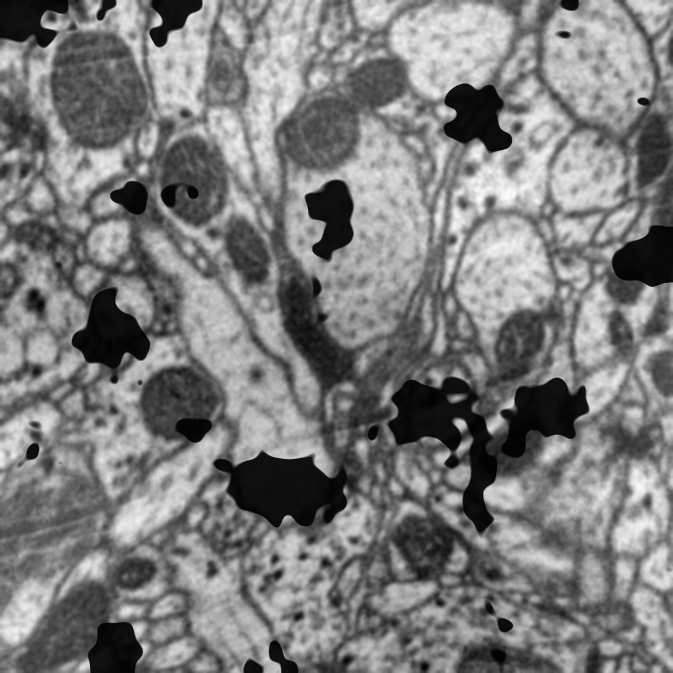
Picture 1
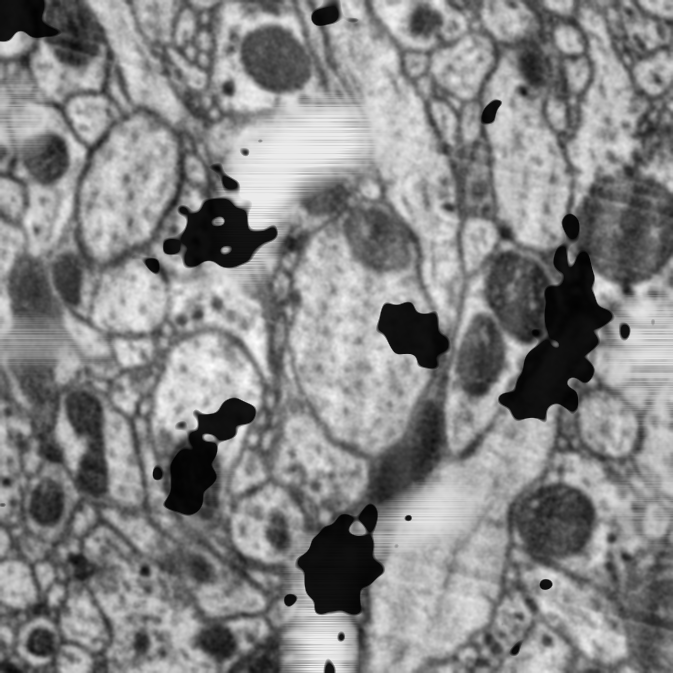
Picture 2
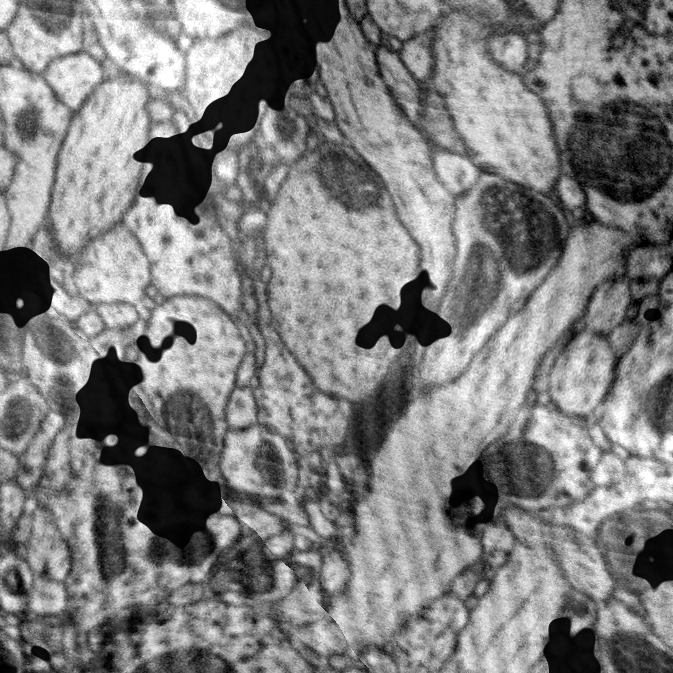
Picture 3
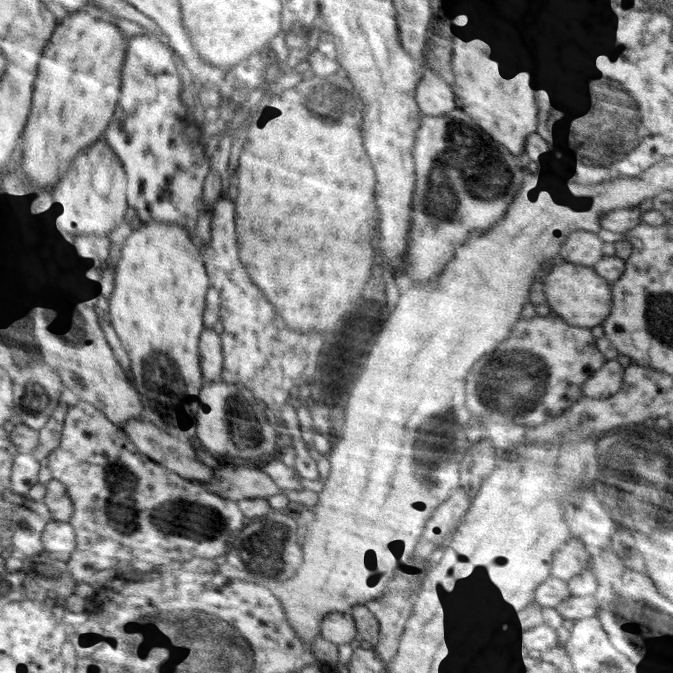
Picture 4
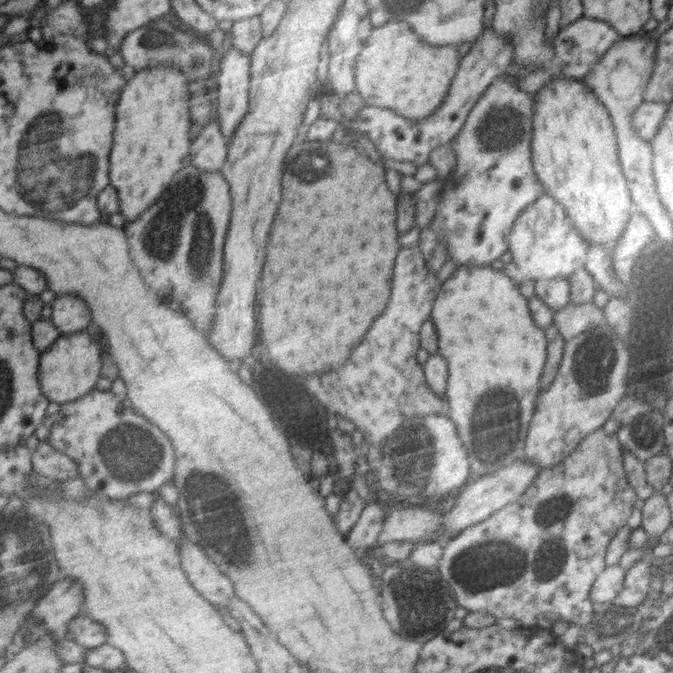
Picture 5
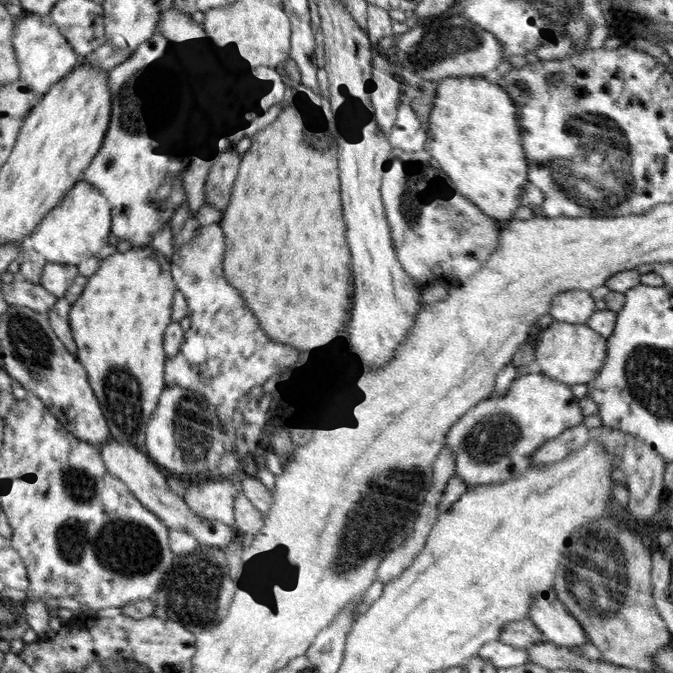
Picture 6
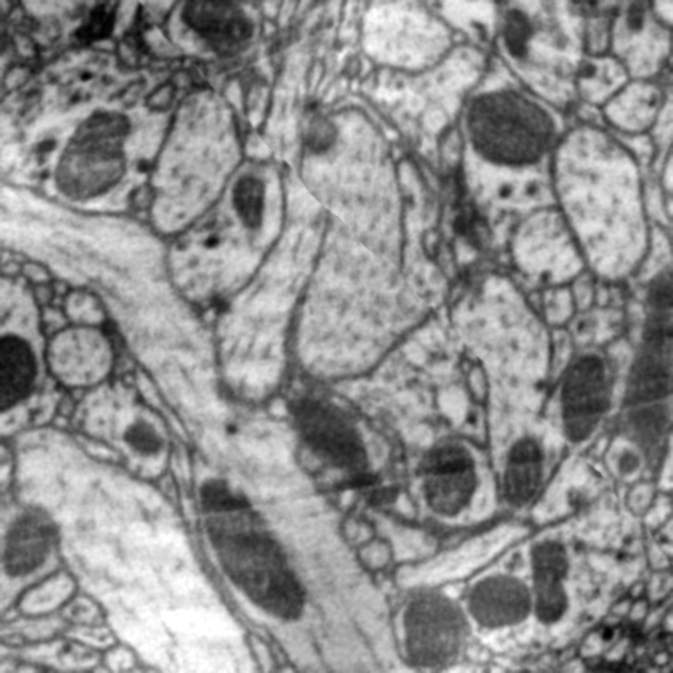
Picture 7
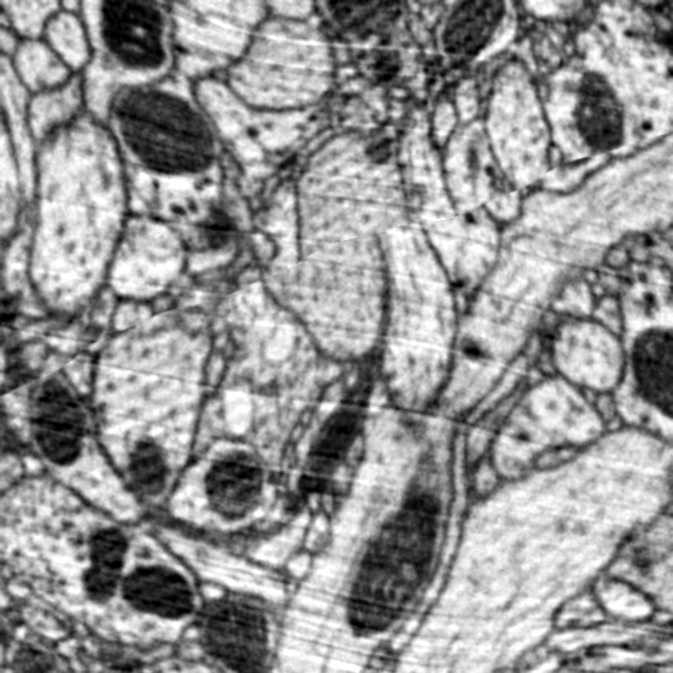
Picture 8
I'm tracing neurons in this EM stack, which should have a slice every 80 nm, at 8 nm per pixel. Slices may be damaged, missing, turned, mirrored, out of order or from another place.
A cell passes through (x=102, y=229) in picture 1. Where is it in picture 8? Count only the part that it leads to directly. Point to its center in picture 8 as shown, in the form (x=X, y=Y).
(x=577, y=302)

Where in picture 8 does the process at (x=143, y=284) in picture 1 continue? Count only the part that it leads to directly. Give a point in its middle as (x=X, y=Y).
(x=589, y=356)

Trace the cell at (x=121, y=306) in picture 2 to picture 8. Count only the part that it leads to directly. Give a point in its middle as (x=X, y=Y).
(x=149, y=261)

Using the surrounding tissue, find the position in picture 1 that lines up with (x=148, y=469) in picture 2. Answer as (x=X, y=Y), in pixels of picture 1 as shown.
(x=566, y=342)

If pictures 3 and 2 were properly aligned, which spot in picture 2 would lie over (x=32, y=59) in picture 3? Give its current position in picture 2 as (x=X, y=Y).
(x=50, y=93)

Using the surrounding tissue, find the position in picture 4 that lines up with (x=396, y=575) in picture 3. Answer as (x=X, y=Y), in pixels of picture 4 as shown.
(x=368, y=524)

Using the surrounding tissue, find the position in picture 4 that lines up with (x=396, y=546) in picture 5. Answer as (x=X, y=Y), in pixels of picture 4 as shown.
(x=273, y=501)

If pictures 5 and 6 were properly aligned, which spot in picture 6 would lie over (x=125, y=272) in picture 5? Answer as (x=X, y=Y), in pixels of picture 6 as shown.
(x=507, y=261)

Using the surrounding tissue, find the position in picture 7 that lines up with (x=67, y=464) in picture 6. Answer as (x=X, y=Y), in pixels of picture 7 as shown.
(x=573, y=542)

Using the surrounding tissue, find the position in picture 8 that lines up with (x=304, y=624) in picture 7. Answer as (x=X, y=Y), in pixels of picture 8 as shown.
(x=353, y=636)

